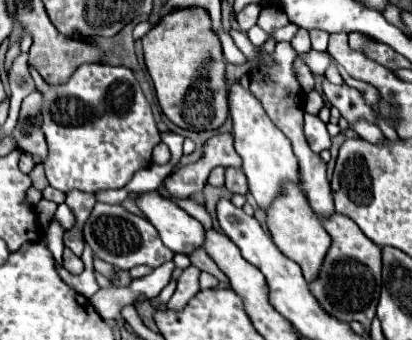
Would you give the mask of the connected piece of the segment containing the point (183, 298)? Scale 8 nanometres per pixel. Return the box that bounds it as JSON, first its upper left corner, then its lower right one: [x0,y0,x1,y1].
[168,265,200,311]

